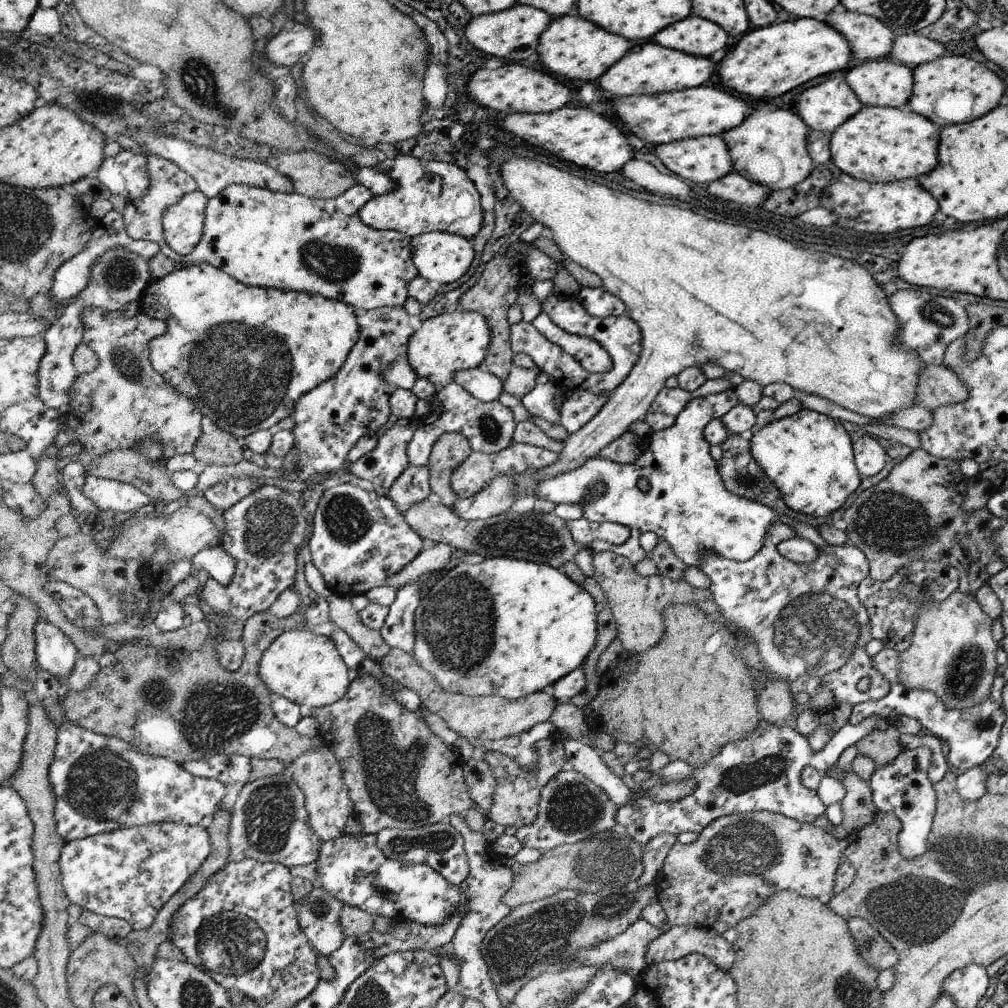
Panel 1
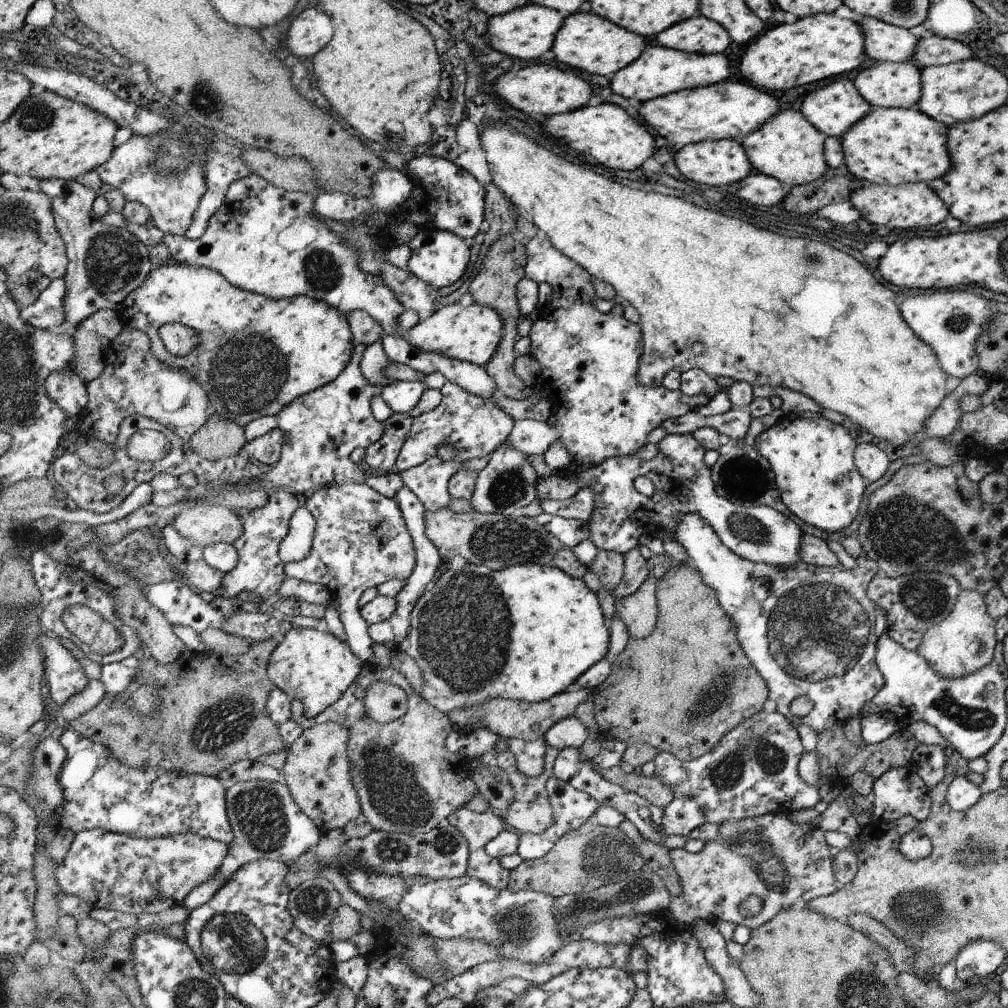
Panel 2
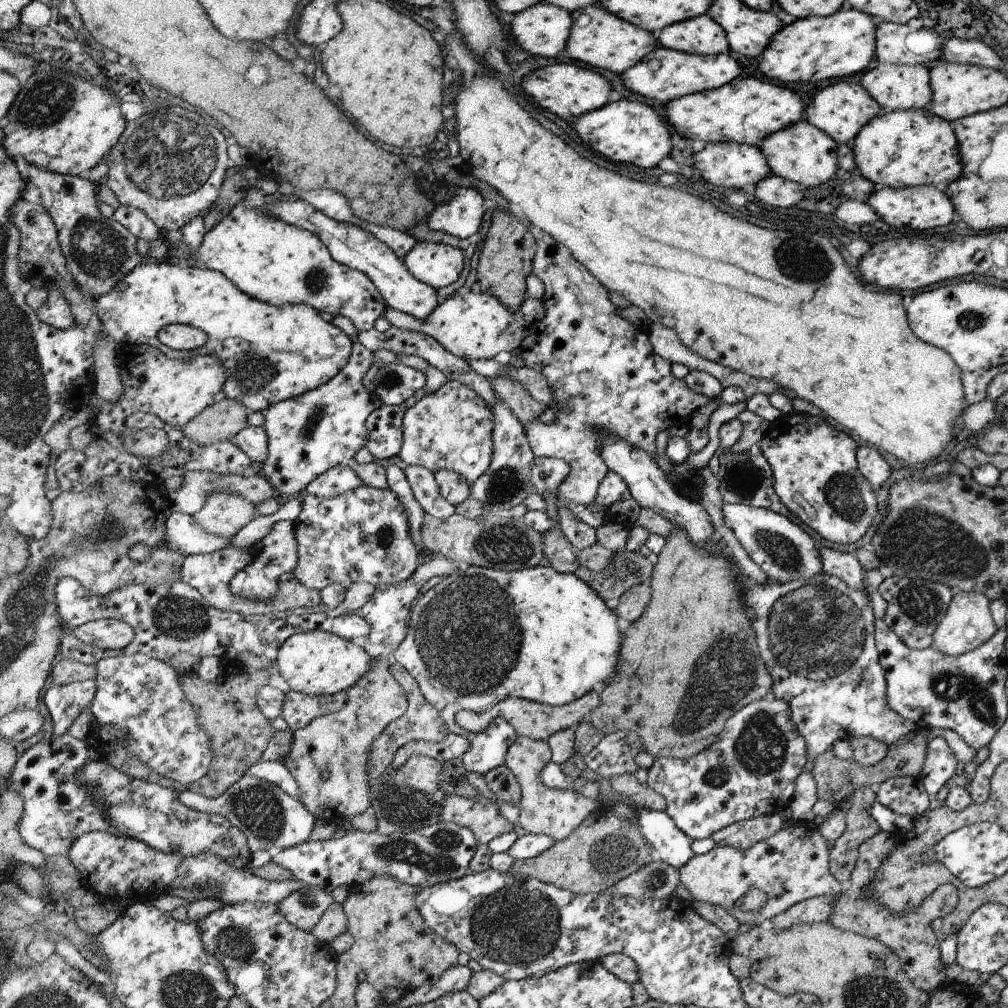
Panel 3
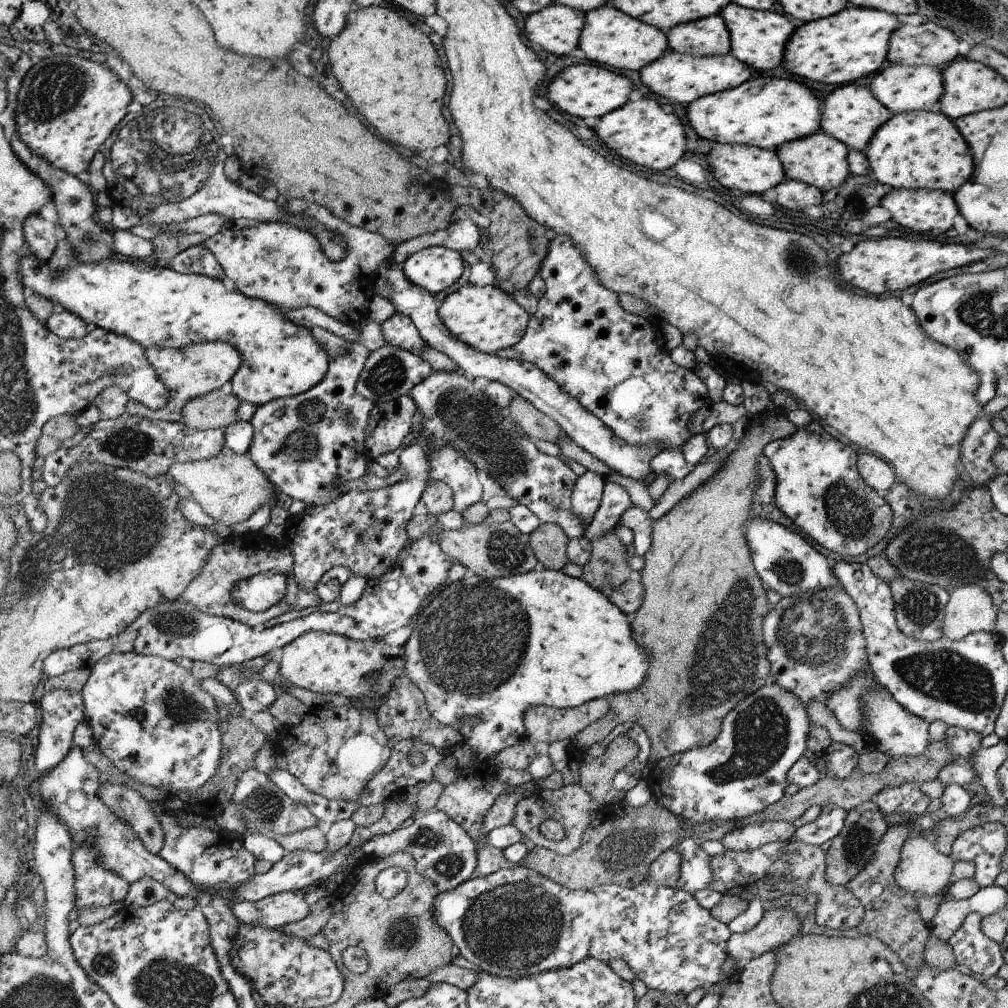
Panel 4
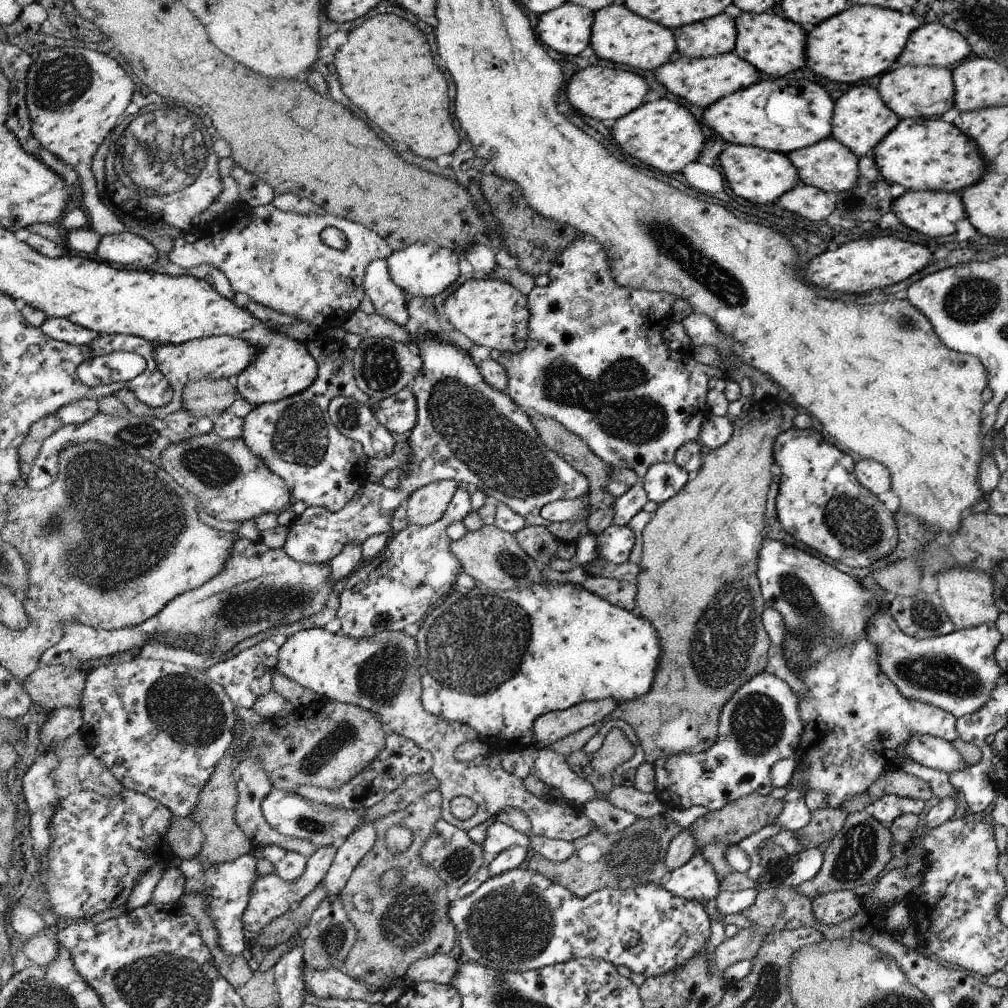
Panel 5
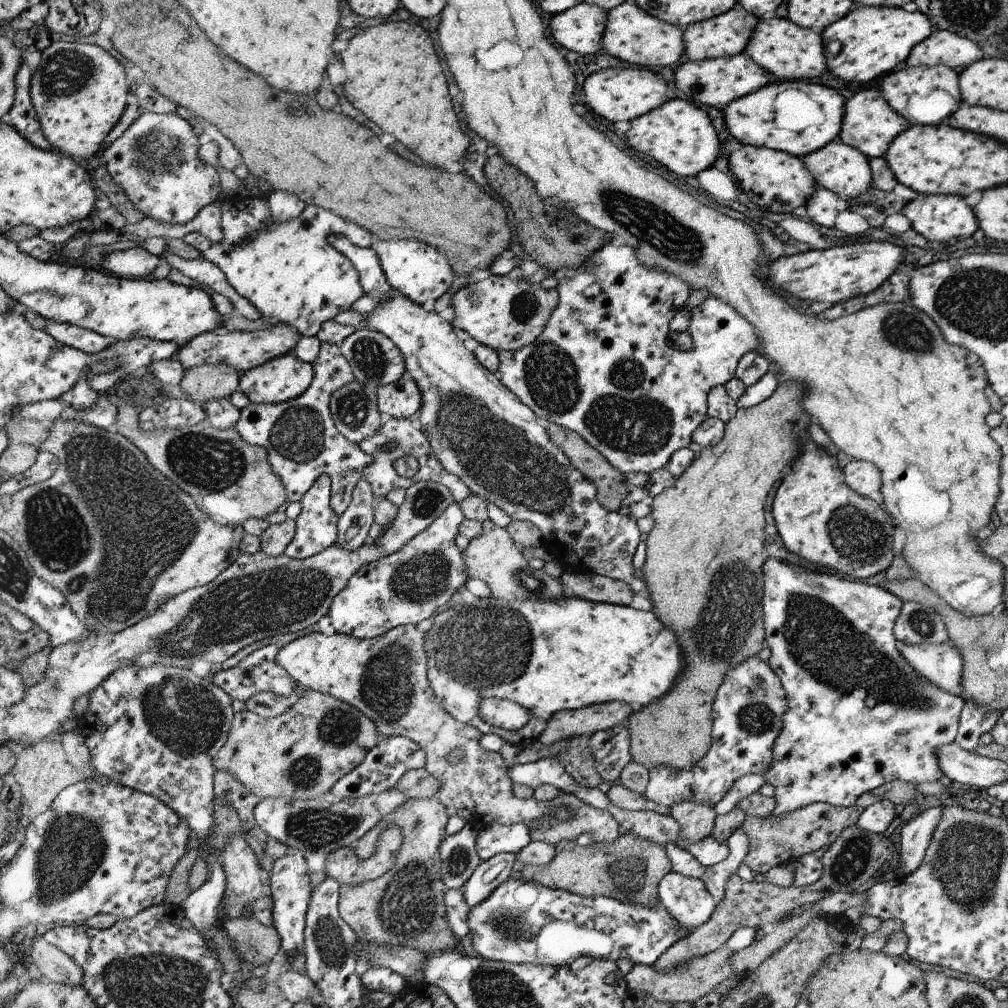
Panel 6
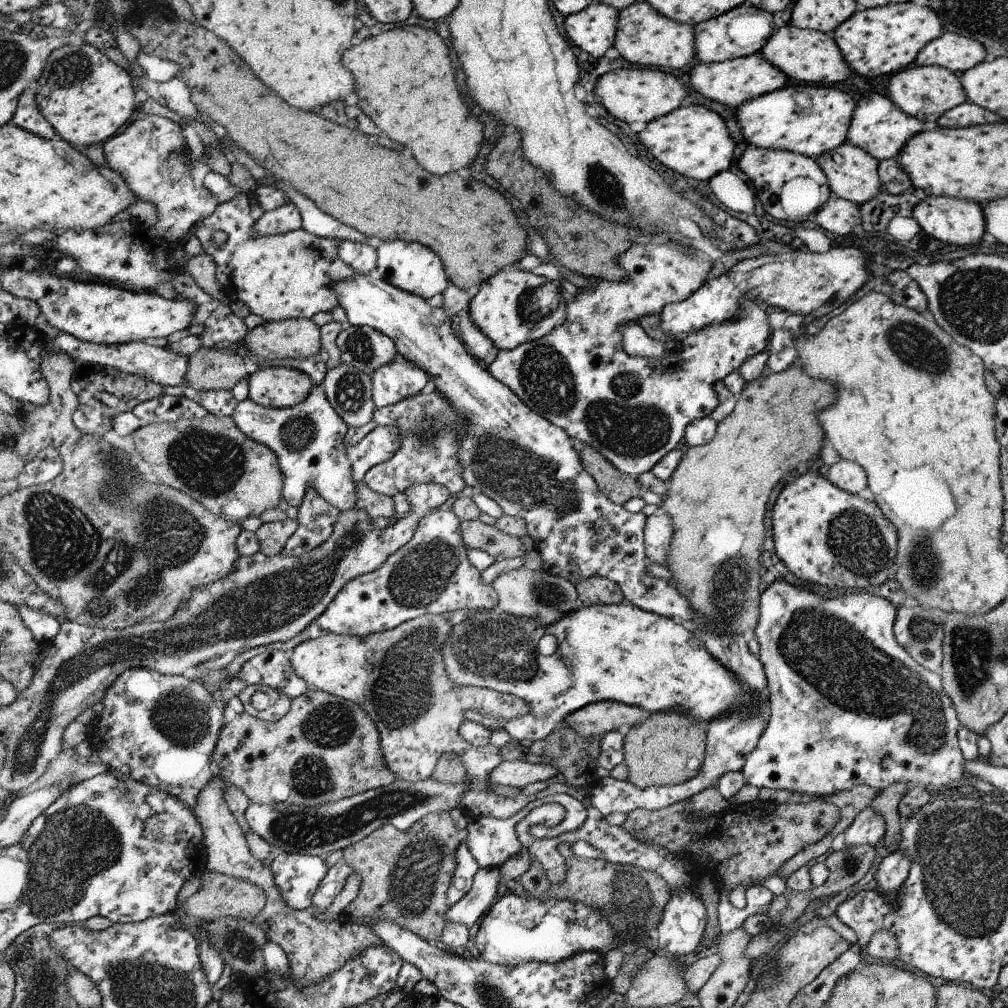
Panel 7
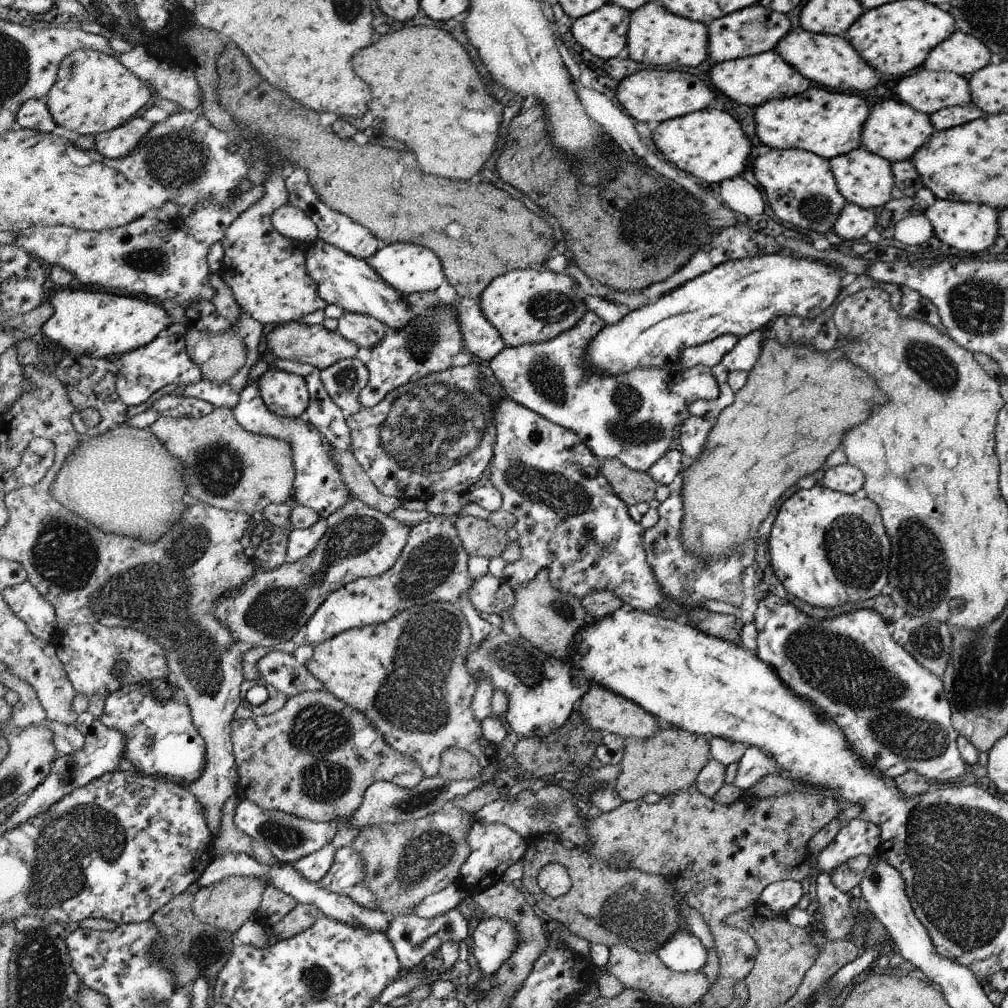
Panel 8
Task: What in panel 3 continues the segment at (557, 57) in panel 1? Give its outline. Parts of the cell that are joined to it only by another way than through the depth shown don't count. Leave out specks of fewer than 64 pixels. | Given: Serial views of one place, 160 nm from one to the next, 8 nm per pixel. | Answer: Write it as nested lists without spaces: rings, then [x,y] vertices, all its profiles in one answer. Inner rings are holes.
[[[598,3],[578,12],[574,11],[571,15],[574,24],[571,26],[571,34],[563,54],[572,60],[587,62],[594,68],[610,70],[614,74],[621,75],[632,66],[638,65],[648,53],[658,46],[658,40],[652,36],[651,32],[626,22],[619,15],[604,10],[604,7]]]

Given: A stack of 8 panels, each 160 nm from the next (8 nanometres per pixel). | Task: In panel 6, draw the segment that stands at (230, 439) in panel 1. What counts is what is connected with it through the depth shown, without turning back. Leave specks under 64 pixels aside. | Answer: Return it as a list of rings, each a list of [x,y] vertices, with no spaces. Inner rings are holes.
[[[204,364],[188,370],[181,388],[185,398],[201,404],[230,398],[239,388],[241,376],[238,373],[236,368],[226,364]]]

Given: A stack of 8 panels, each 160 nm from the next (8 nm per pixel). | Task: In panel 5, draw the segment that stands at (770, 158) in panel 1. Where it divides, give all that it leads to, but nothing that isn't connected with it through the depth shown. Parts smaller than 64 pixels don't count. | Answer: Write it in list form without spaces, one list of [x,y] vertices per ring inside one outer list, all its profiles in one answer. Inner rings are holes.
[[[833,137],[826,138],[822,142],[816,142],[816,145],[808,146],[808,148],[796,150],[787,156],[799,171],[801,183],[822,189],[832,196],[852,190],[860,177],[859,156]]]

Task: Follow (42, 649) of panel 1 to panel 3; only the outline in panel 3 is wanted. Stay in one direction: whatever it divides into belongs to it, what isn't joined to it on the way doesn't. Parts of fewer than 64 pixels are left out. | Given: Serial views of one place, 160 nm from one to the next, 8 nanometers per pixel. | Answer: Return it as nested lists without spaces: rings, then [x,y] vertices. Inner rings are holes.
[[[96,680],[79,681],[66,685],[52,686],[44,694],[45,702],[54,720],[54,736],[59,737],[70,730],[70,726],[86,710],[86,706],[92,706],[99,684]]]

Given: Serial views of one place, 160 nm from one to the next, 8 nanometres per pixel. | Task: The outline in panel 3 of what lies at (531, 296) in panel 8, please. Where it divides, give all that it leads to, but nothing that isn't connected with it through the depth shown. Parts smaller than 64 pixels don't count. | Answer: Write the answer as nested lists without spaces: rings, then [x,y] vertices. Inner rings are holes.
[[[470,290],[460,291],[439,304],[427,316],[427,321],[421,321],[412,315],[390,308],[384,312],[384,316],[394,327],[431,336],[457,357],[469,360],[494,359],[500,352],[514,353],[523,344],[524,338],[530,331],[530,324],[520,311],[513,313],[495,295],[482,292],[474,294]]]

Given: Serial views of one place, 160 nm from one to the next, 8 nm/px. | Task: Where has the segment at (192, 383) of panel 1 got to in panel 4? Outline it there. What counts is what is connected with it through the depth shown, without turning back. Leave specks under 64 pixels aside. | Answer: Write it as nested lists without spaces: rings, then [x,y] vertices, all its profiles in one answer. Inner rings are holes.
[[[30,252],[25,253],[23,258],[23,285],[26,285],[27,288],[31,288],[37,294],[43,295],[49,300],[59,300],[60,304],[66,308],[66,310],[74,311],[77,315],[80,315],[84,319],[91,320],[98,327],[105,328],[106,330],[115,332],[120,336],[125,336],[135,340],[137,343],[140,343],[146,350],[149,348],[159,346],[162,348],[173,348],[173,349],[186,349],[188,347],[203,343],[203,342],[212,342],[212,341],[222,341],[223,343],[231,343],[233,347],[242,355],[242,365],[239,366],[239,369],[236,371],[234,377],[231,378],[230,384],[232,384],[232,390],[241,401],[252,402],[256,404],[257,407],[266,405],[267,402],[274,401],[280,397],[291,397],[294,395],[299,395],[300,393],[306,393],[307,390],[310,390],[324,378],[324,374],[328,370],[328,351],[322,347],[314,339],[314,336],[311,333],[311,330],[306,328],[304,325],[299,325],[290,319],[285,317],[280,307],[275,307],[274,305],[267,303],[266,301],[260,300],[254,297],[248,297],[243,295],[240,291],[234,288],[232,285],[228,284],[226,280],[221,280],[217,278],[212,278],[206,275],[197,275],[189,274],[185,275],[180,271],[177,271],[174,268],[166,268],[158,266],[154,261],[137,261],[121,259],[116,262],[106,262],[99,265],[91,265],[88,263],[79,263],[74,267],[68,269],[61,269],[61,272],[58,273],[55,270],[52,270],[48,263],[38,260],[38,258]]]

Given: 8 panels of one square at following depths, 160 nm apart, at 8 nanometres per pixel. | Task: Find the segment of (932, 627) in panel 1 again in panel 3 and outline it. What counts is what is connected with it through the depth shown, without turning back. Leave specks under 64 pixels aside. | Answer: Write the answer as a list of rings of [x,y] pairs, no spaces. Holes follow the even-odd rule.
[[[954,591],[946,616],[938,624],[933,634],[933,644],[942,654],[959,657],[961,654],[970,653],[990,641],[998,632],[994,622],[987,595],[976,591]]]

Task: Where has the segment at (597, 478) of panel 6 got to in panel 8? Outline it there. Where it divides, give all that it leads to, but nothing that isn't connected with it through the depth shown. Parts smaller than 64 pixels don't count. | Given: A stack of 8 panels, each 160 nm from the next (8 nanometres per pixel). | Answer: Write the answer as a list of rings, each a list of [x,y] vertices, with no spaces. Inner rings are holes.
[[[616,458],[602,459],[600,462],[600,474],[628,507],[650,503],[655,498],[660,484],[649,473],[631,470]]]

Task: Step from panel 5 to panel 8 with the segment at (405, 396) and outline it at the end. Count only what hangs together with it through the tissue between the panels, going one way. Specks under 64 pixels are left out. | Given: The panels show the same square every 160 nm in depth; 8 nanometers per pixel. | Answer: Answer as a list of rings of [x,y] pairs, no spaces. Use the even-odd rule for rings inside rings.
[[[444,304],[436,308],[428,308],[426,311],[419,311],[419,315],[410,320],[404,328],[391,330],[392,335],[385,335],[371,350],[371,358],[366,364],[368,370],[368,384],[360,390],[358,402],[360,406],[369,407],[379,405],[388,392],[392,392],[406,384],[411,384],[414,380],[420,380],[450,368],[450,362],[454,354],[462,352],[463,331],[460,330],[460,322],[456,320],[456,304]],[[434,310],[434,312],[432,312]],[[428,314],[432,314],[428,318]]]

